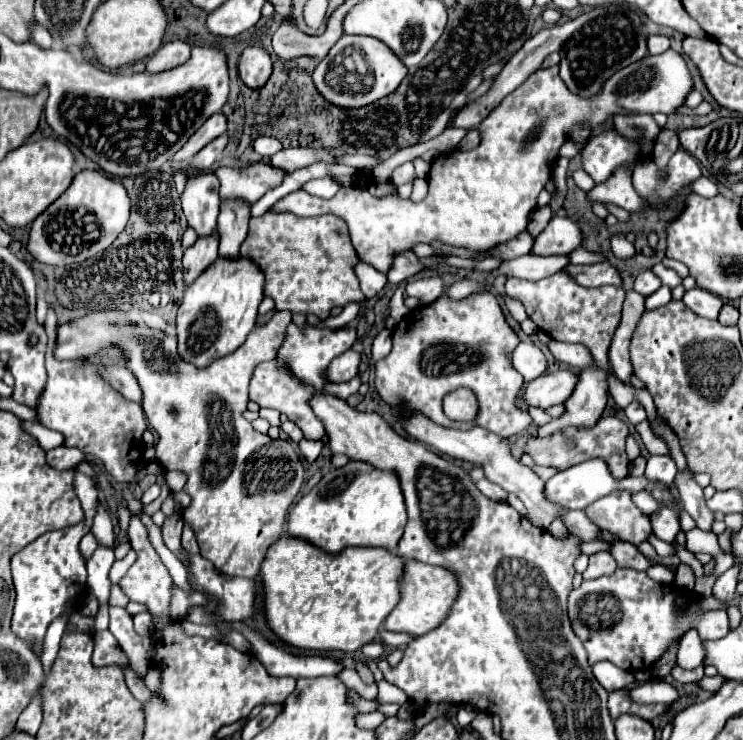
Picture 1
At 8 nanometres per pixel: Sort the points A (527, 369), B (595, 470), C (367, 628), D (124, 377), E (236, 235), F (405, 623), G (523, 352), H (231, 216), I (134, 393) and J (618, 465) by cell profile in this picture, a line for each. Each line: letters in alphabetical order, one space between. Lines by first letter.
A G
B
C
D I
E H
F
J

